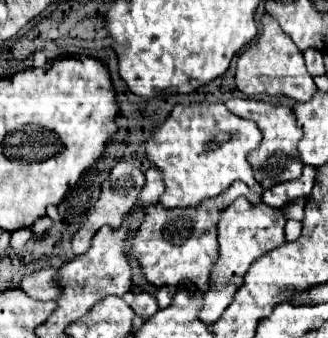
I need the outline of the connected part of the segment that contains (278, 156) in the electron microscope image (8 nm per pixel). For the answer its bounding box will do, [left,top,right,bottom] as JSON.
[225,97,303,187]

